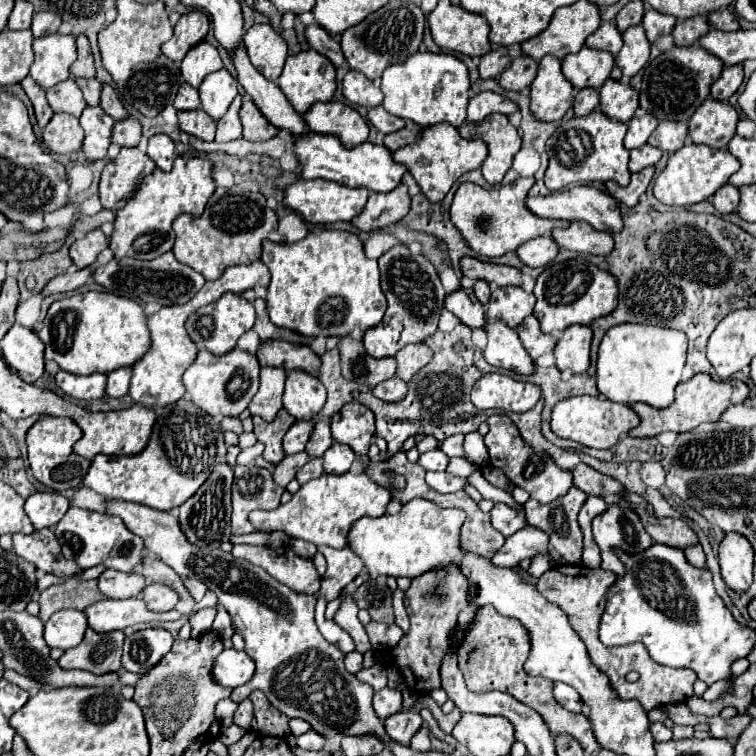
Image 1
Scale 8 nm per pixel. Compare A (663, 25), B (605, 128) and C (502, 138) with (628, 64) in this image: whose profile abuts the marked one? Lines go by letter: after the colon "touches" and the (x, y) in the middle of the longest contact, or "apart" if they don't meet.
A: touches (646, 34)
B: apart
C: apart

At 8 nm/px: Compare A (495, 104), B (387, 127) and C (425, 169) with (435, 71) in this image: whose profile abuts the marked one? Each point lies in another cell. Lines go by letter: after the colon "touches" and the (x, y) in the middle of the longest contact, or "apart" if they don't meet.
A: touches (466, 109)
B: touches (392, 113)
C: touches (442, 122)

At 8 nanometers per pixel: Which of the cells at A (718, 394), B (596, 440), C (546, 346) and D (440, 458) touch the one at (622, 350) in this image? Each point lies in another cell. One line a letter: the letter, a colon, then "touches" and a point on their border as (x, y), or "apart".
A: touches (658, 407)
B: touches (615, 401)
C: apart
D: apart

